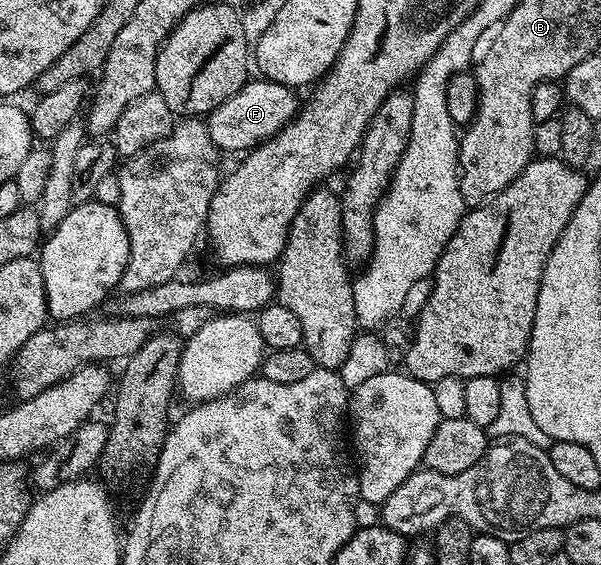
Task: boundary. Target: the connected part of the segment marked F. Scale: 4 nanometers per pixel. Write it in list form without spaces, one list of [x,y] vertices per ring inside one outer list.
[[[264,79],[246,81],[243,88],[235,91],[235,95],[231,95],[231,99],[227,99],[208,114],[207,124],[211,143],[215,143],[215,147],[222,154],[241,155],[250,149],[256,149],[258,145],[271,139],[288,121],[297,116],[299,112],[297,96],[294,90],[274,81]]]

